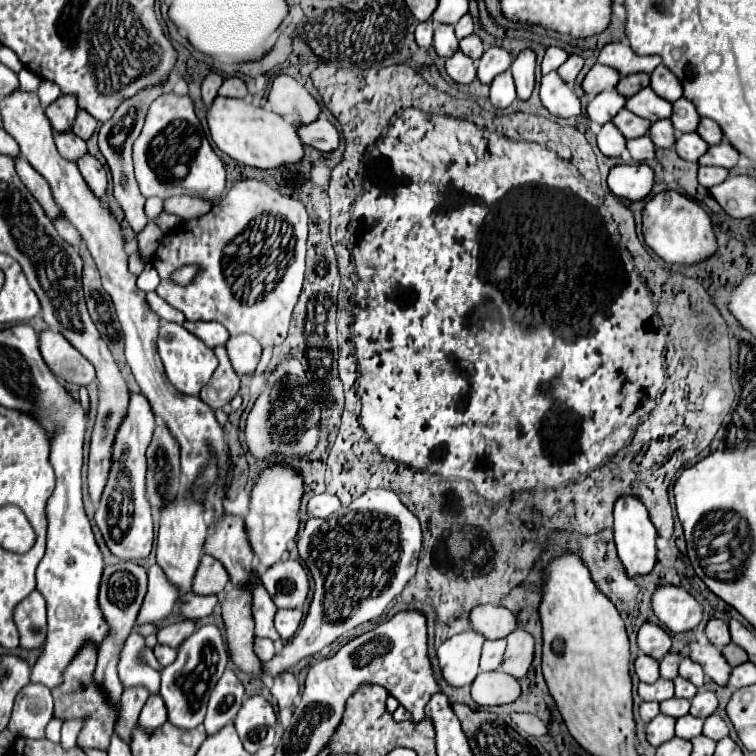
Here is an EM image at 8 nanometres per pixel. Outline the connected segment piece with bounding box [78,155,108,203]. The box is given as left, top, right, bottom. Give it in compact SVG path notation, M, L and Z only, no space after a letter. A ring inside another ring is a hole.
M92 155L82 157L82 161L78 161L78 169L80 169L80 175L84 177L84 181L90 185L92 193L94 193L102 203L106 203L106 187L108 187L106 171L104 171L104 167L96 161L96 157L92 157Z

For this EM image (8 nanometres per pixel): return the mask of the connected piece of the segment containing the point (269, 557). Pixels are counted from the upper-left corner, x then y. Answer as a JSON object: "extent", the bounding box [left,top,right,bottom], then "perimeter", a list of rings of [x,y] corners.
{"extent":[244,463,304,569],"perimeter":[[[274,463],[264,467],[262,473],[258,475],[252,487],[250,507],[248,507],[244,525],[246,525],[250,547],[264,569],[278,563],[286,551],[286,543],[296,537],[298,525],[300,525],[298,509],[300,509],[302,495],[304,495],[304,479],[298,475],[296,469],[288,465]]]}

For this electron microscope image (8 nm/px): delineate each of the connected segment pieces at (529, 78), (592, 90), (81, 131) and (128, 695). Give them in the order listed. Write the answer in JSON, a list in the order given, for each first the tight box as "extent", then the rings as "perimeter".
[{"extent":[510,49,536,99],"perimeter":[[[522,49],[510,65],[510,71],[516,81],[516,91],[520,99],[528,99],[534,89],[534,71],[536,71],[536,53],[532,49]]]},{"extent":[582,63,620,101],"perimeter":[[[596,63],[596,65],[588,71],[588,75],[586,75],[584,83],[582,83],[582,89],[586,91],[586,97],[588,97],[588,101],[590,101],[598,95],[598,93],[602,93],[604,89],[616,89],[618,81],[620,81],[618,71],[614,71],[612,67],[606,67],[606,65]]]},{"extent":[72,111,96,141],"perimeter":[[[78,111],[72,131],[74,131],[80,139],[88,141],[88,139],[92,137],[94,129],[96,129],[96,119],[94,119],[94,117],[90,117],[90,113],[82,113],[82,111]]]},{"extent":[116,685,150,743],"perimeter":[[[142,685],[138,687],[126,687],[124,693],[122,693],[122,713],[120,713],[120,719],[118,719],[118,725],[116,725],[116,733],[128,743],[130,741],[130,733],[138,721],[138,715],[148,699],[150,691]]]}]

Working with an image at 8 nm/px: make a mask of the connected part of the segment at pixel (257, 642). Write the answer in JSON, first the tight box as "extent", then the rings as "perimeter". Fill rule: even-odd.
{"extent":[254,637,276,661],"perimeter":[[[254,637],[254,655],[260,659],[260,661],[268,661],[270,657],[274,657],[276,653],[276,647],[270,639],[260,639],[260,637]]]}

